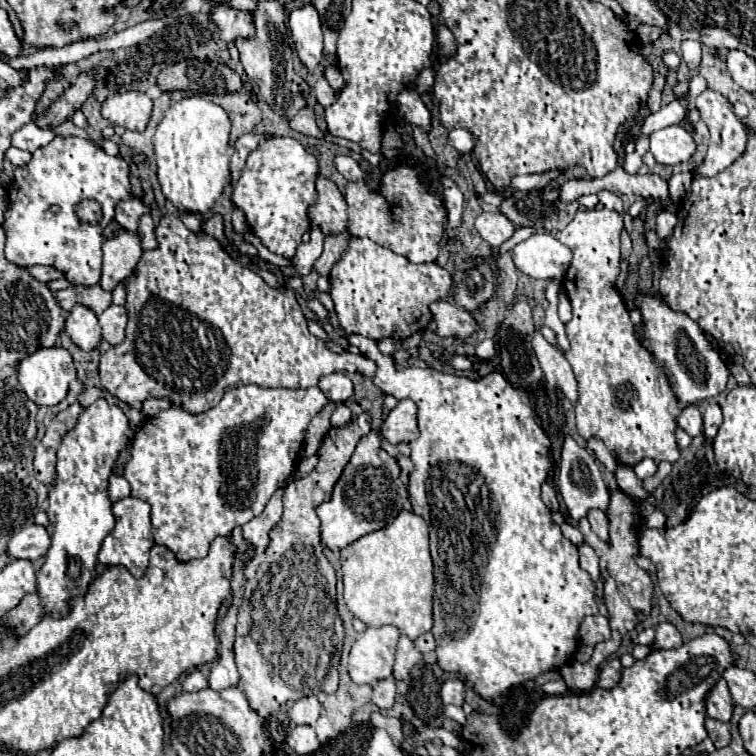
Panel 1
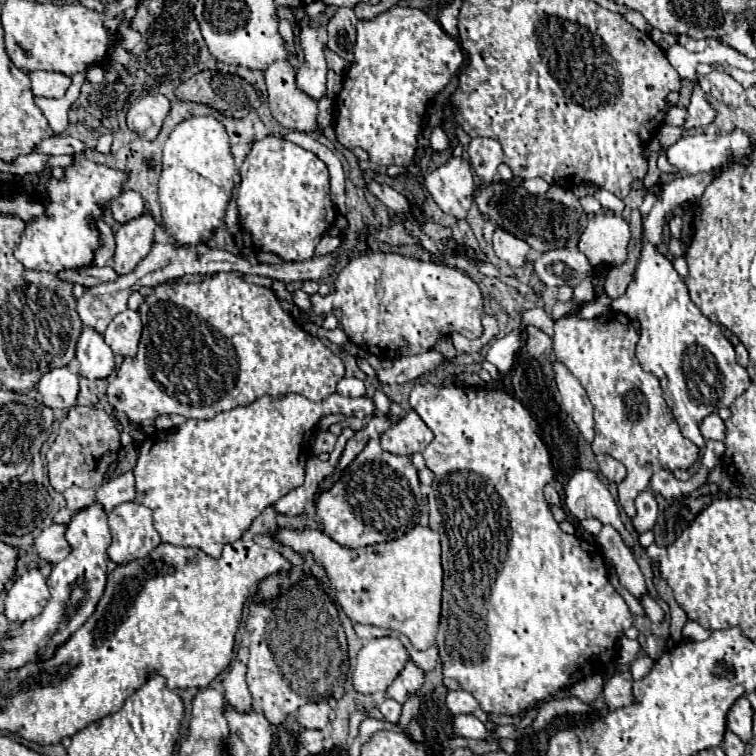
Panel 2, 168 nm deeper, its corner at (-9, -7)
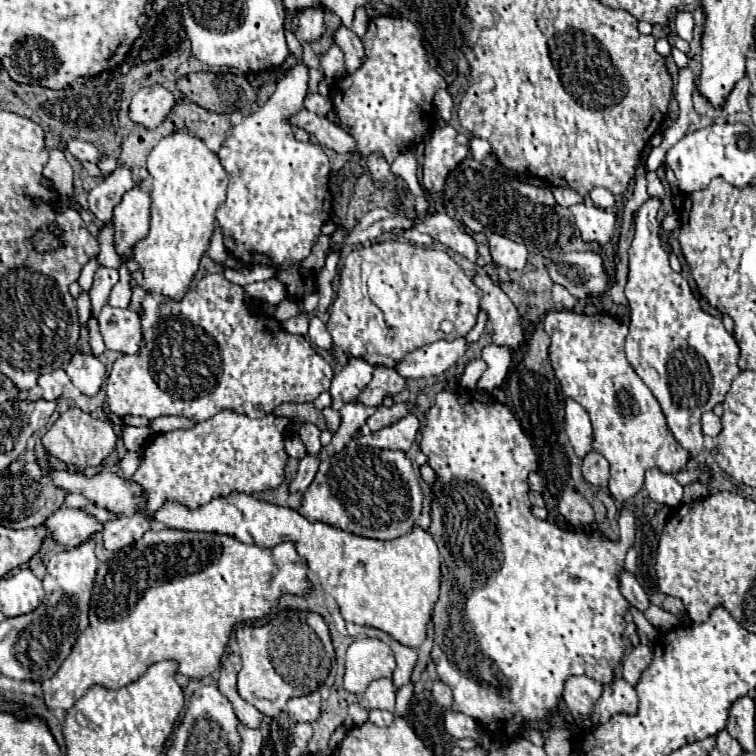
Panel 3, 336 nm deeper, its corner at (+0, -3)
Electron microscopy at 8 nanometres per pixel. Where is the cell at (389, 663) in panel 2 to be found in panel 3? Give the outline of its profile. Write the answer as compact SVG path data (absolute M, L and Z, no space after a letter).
M355 639L347 649L345 663L345 689L361 695L371 681L391 677L395 657L389 645L381 639Z

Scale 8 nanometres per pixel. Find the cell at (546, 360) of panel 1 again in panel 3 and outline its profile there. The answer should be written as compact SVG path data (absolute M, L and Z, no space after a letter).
M565 399L565 433L579 457L591 451L591 421L575 399Z

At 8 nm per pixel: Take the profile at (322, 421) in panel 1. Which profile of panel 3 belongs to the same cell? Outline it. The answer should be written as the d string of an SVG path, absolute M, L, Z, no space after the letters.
M325 407L325 409L323 409L323 415L325 415L325 419L327 419L327 429L333 433L333 431L337 429L337 425L339 425L339 419L341 419L339 409L337 409L337 407Z

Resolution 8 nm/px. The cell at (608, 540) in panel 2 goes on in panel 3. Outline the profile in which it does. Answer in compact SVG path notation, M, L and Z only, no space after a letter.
M621 569L617 573L617 579L619 579L619 587L621 587L619 591L621 591L621 595L633 607L637 607L639 611L645 611L649 607L649 599L647 599L647 593L643 591L643 587L639 585L639 581L635 579L635 575L629 573L629 571L625 571L625 569Z

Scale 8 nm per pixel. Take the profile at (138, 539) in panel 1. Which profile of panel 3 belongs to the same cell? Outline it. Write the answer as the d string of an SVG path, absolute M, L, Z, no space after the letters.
M117 513L113 521L103 523L103 531L101 531L103 545L107 551L119 551L125 545L133 545L137 539L141 539L149 527L151 523L143 513L135 513L135 515Z

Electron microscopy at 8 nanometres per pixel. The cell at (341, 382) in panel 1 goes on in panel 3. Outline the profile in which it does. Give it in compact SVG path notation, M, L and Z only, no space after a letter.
M349 359L347 365L341 369L339 375L333 377L331 381L331 397L333 403L351 403L357 401L359 393L365 389L365 385L371 381L373 367L365 359Z

